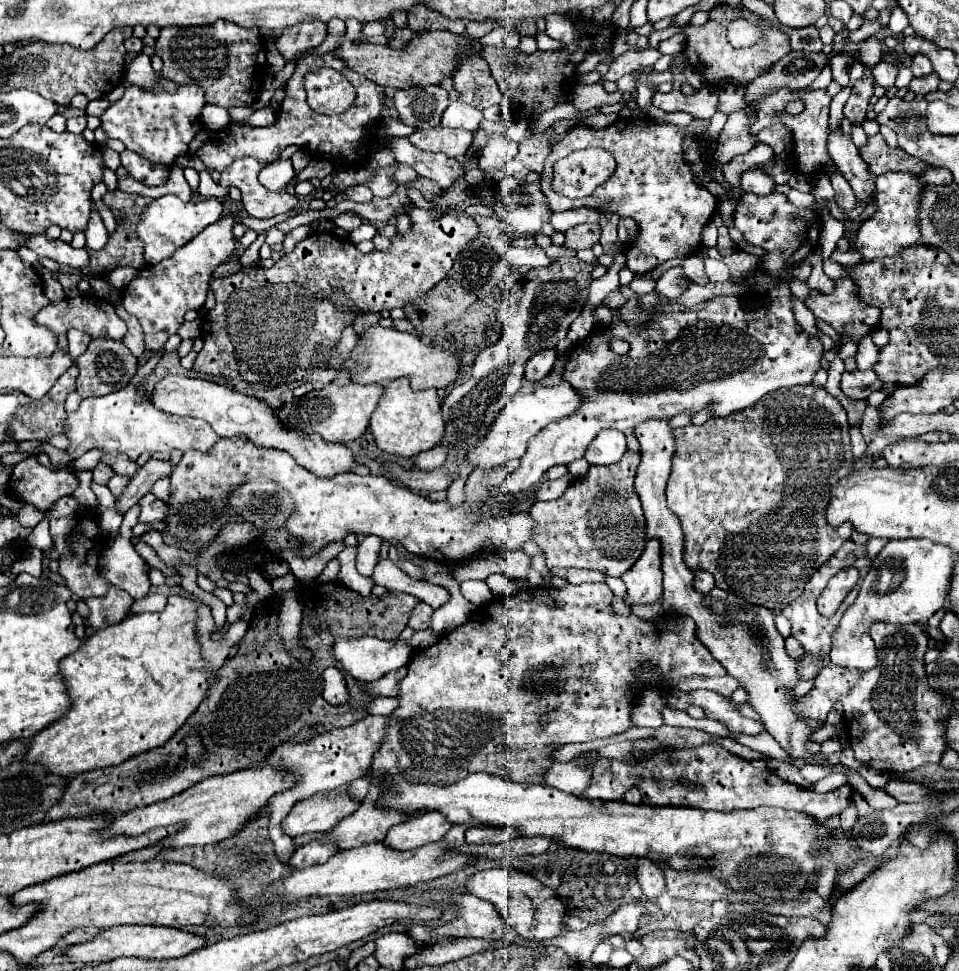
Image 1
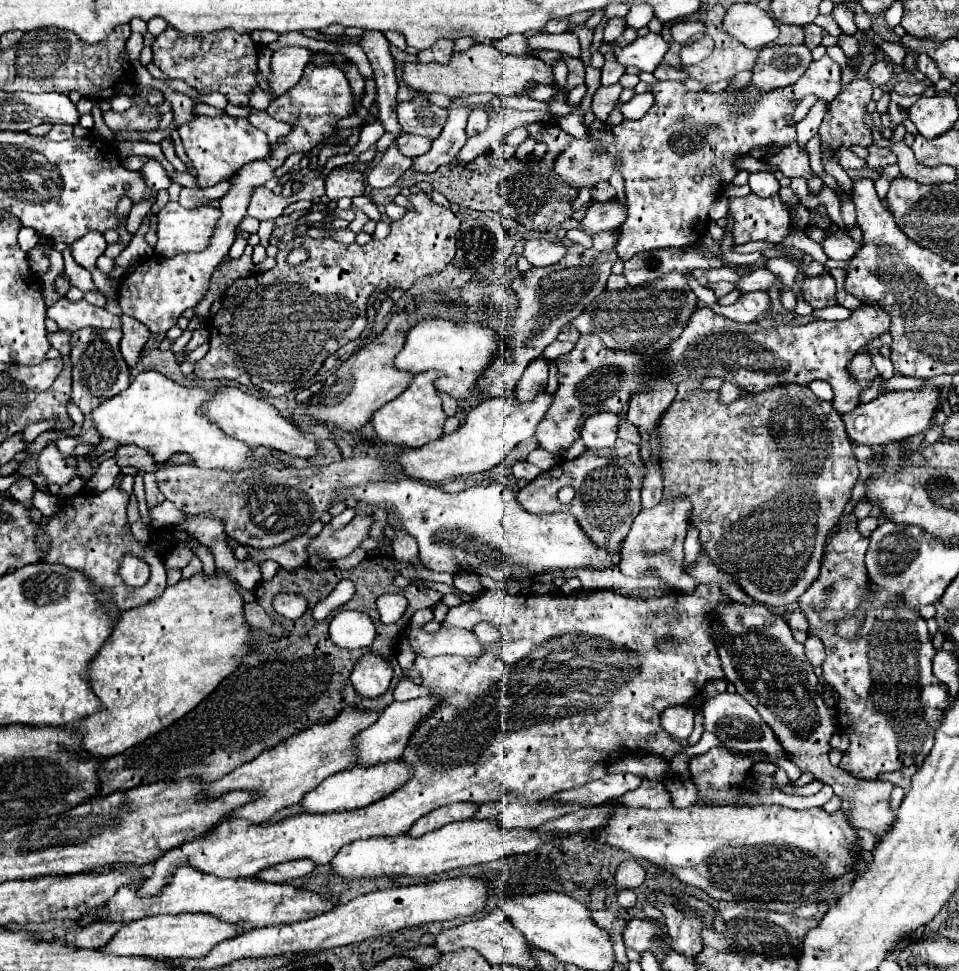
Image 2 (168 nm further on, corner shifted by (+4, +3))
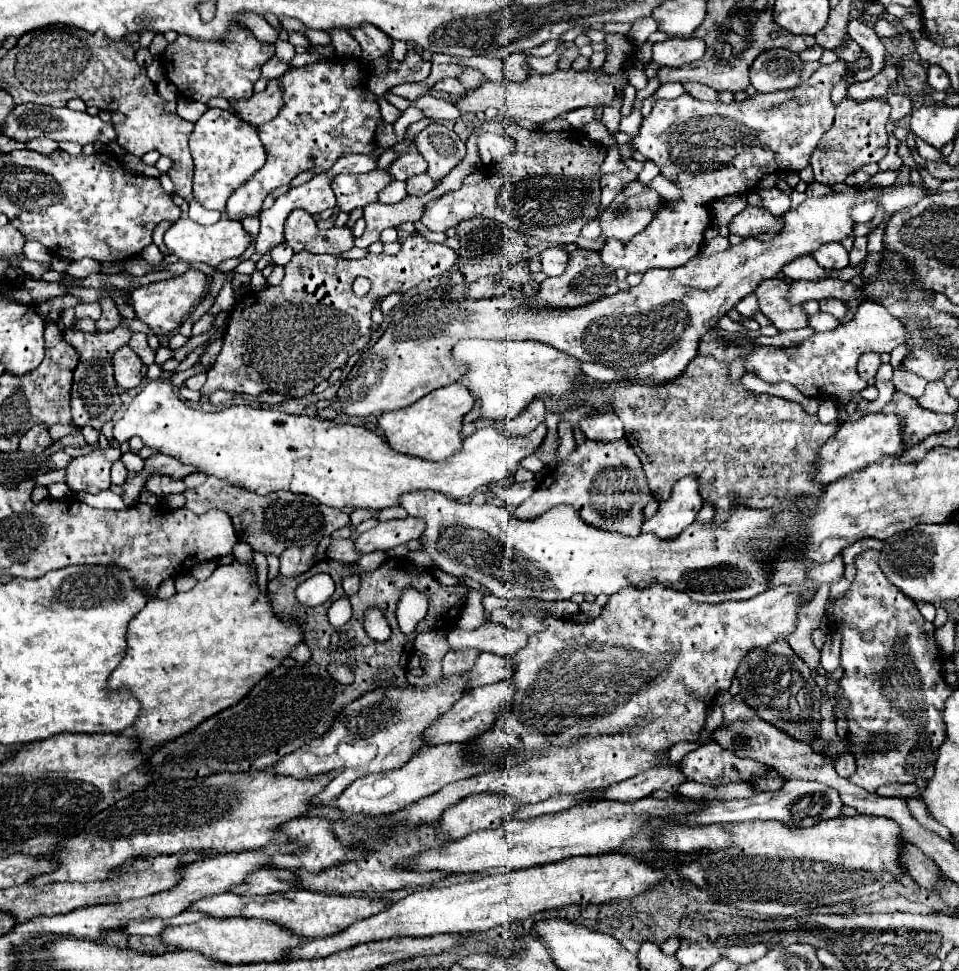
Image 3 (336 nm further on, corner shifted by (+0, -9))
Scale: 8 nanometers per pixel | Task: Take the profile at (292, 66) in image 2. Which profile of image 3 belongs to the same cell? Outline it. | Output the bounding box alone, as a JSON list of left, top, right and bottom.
[230,80,284,126]

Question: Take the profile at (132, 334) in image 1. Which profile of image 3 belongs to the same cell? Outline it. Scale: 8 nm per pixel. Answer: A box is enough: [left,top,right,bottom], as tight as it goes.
[112,346,142,390]

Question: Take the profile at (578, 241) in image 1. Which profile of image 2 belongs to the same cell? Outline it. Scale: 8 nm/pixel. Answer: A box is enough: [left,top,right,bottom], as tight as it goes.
[582,198,626,234]

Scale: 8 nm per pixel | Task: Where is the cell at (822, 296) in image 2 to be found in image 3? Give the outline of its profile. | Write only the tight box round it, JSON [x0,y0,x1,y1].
[820,298,846,320]

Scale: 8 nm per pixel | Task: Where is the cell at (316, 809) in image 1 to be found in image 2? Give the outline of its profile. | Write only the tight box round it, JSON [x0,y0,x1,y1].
[302,760,412,814]

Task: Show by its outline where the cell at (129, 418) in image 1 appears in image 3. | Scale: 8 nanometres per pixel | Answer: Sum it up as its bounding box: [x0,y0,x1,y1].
[114,380,546,508]

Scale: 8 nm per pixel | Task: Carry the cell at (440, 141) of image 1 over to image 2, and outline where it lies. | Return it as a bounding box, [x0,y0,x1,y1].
[394,132,430,158]

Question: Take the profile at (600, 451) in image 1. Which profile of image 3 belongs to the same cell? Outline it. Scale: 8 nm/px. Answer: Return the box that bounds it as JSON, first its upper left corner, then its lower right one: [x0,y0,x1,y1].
[580,414,624,442]

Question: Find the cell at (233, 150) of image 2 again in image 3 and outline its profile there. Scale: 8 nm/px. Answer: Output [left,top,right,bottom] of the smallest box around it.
[190,108,266,212]

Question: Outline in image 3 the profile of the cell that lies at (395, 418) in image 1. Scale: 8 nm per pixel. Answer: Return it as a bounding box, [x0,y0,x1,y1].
[378,382,474,462]

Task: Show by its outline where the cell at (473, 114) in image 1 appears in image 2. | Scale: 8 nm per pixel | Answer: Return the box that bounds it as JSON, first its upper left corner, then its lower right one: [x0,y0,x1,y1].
[466,106,488,136]

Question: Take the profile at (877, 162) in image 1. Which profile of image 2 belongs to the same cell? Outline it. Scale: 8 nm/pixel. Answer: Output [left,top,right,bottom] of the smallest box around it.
[866,146,896,168]

